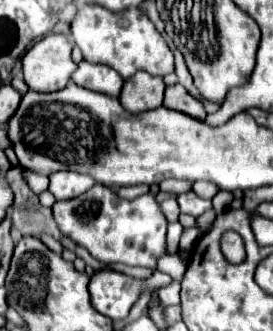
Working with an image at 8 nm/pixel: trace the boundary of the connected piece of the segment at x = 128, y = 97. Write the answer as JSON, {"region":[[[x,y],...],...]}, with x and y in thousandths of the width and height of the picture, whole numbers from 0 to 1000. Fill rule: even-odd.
{"region":[[[513,211],[469,236],[469,248],[454,248],[440,308],[484,344],[564,332],[593,314],[601,266],[608,254],[593,236],[557,236]]]}

